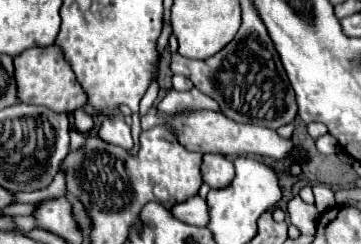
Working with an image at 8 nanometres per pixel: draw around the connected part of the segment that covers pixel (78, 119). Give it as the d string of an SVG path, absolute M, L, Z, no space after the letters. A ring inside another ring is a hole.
M77 109L75 111L75 127L81 131L81 133L91 133L93 131L93 127L95 127L95 123L93 123L93 117L87 113L87 111L83 111L83 109Z

